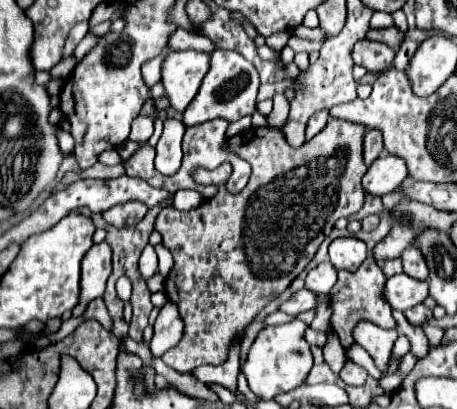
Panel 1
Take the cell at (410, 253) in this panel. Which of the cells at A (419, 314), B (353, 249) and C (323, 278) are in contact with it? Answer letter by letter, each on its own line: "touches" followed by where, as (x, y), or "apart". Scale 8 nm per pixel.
A: apart
B: apart
C: apart

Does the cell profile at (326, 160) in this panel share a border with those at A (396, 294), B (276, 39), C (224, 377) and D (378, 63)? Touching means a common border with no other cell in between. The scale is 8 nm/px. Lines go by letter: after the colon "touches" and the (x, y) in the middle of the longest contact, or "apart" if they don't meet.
A: apart
B: apart
C: touches (216, 365)
D: apart

